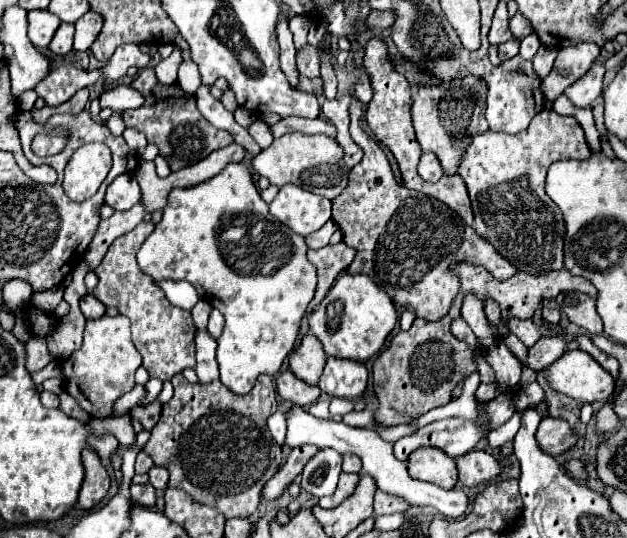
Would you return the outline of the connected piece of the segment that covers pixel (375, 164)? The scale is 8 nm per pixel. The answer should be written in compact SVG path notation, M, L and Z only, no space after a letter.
M357 98L349 106L349 116L351 136L365 152L363 160L351 170L349 186L333 200L333 222L343 232L343 242L357 250L355 260L347 268L349 274L367 274L393 296L395 304L435 322L447 314L459 292L459 278L447 272L449 264L469 260L471 264L485 266L497 280L507 280L517 272L485 238L463 224L457 212L423 192L395 182L383 150L359 124L363 106Z

